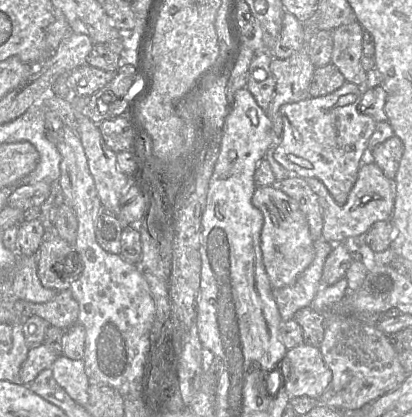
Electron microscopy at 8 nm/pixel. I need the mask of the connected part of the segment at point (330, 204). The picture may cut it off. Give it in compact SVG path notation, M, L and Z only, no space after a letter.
M366 160L360 166L357 180L343 205L334 201L319 179L306 178L305 180L318 198L323 216L322 238L329 244L351 242L351 240L366 234L374 223L389 220L392 216L395 197L394 180L388 179L382 170L370 160Z

